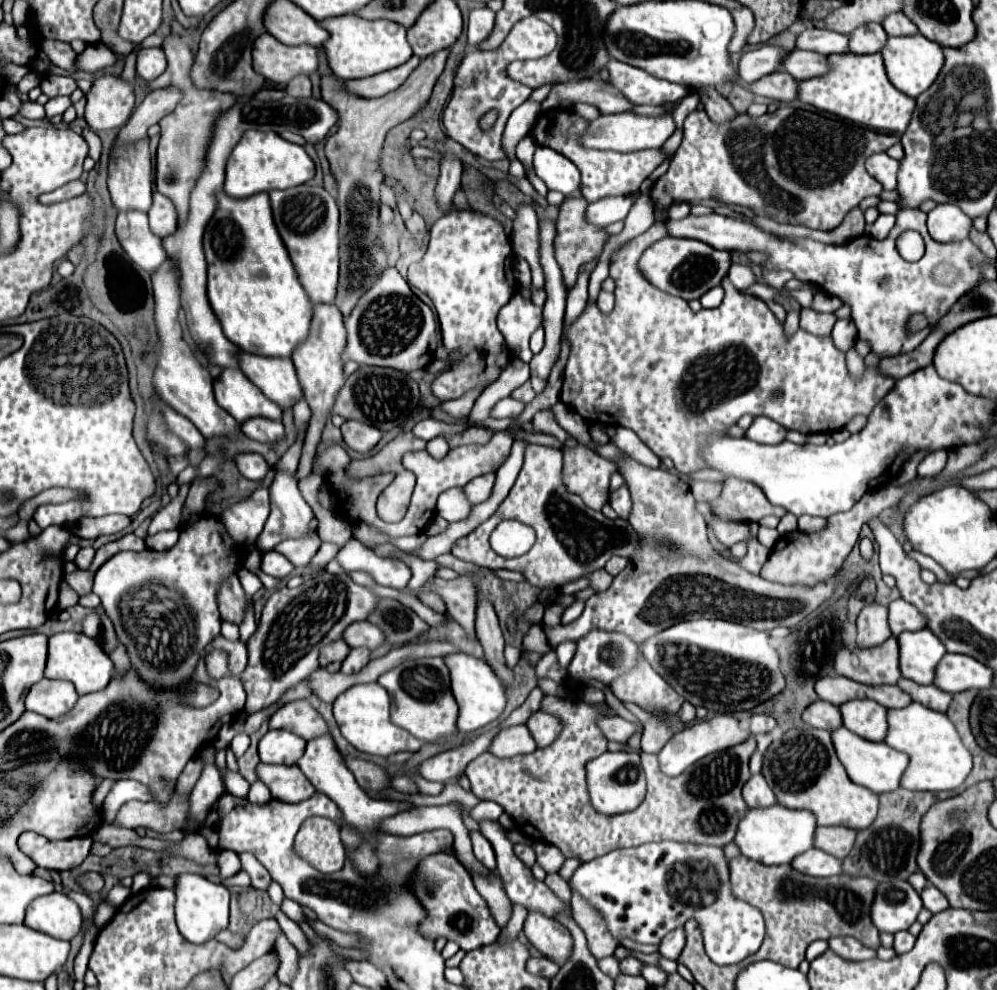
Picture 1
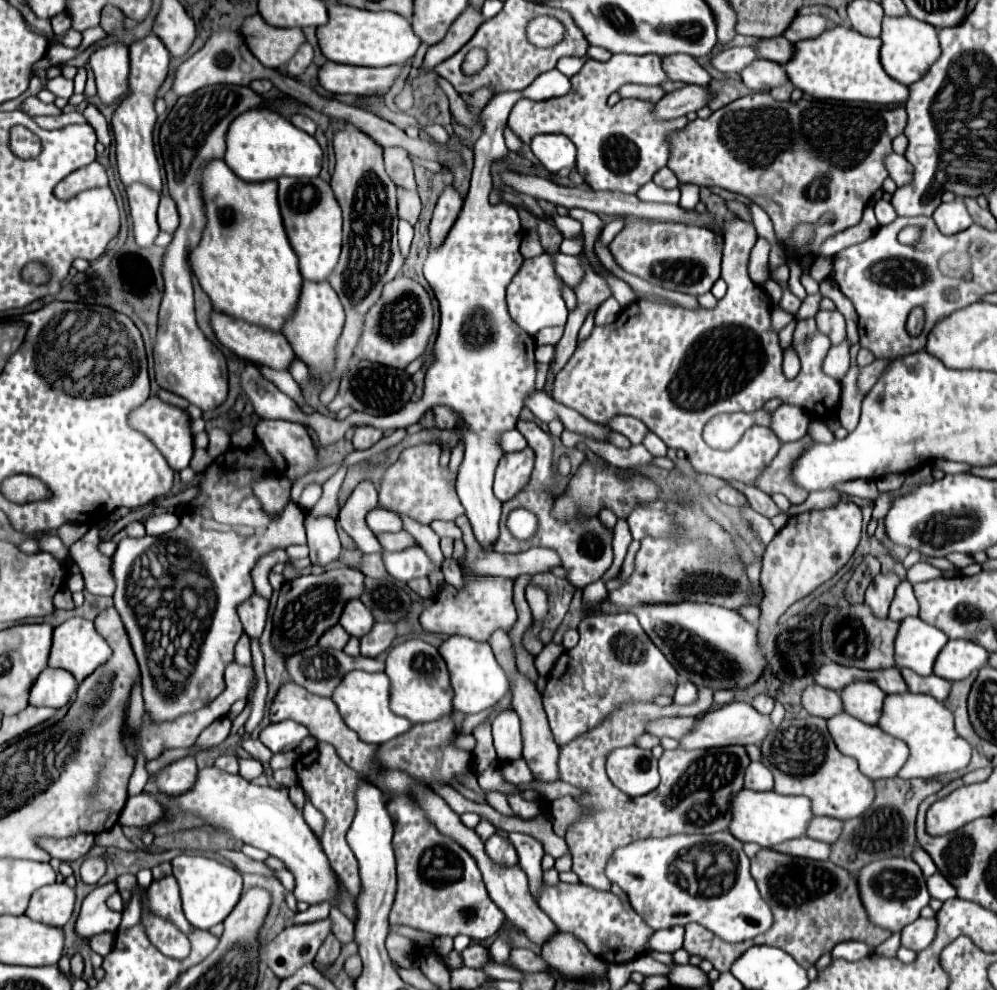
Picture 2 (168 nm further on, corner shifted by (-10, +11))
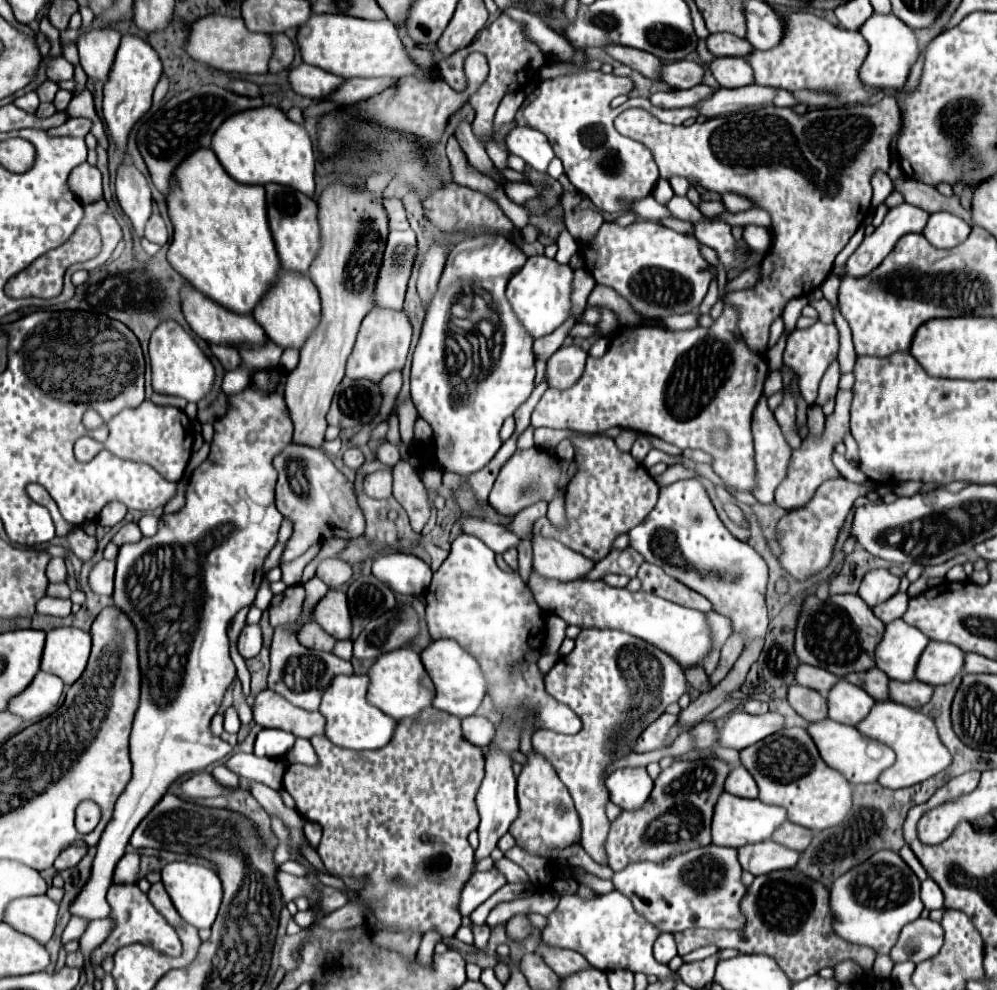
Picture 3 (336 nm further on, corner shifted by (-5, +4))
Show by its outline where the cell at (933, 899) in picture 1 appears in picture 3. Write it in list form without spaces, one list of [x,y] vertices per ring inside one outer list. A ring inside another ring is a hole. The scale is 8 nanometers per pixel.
[[[925,879],[921,883],[921,901],[925,909],[943,909],[943,893],[933,879]]]

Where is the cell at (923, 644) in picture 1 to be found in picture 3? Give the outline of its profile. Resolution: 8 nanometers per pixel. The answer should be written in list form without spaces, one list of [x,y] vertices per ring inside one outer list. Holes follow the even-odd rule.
[[[903,619],[885,627],[885,637],[877,645],[877,667],[891,679],[913,681],[921,653],[929,645],[929,637]]]

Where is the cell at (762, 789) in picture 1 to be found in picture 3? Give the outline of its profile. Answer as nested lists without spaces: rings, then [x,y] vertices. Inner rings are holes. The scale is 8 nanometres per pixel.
[[[743,765],[731,769],[731,773],[725,781],[725,791],[731,795],[737,795],[737,797],[747,797],[747,799],[757,799],[757,795],[759,795],[759,787],[757,787],[755,779]]]

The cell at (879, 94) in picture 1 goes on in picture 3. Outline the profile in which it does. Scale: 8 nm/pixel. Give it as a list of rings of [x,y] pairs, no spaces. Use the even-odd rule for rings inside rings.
[[[789,13],[785,41],[777,49],[755,51],[747,63],[755,71],[755,83],[775,89],[811,89],[833,95],[841,105],[857,105],[869,101],[875,93],[859,79],[859,69],[867,57],[867,41],[861,33],[839,29],[811,13]]]

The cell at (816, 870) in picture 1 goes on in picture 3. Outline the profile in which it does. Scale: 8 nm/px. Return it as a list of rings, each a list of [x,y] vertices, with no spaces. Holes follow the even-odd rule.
[[[761,841],[761,845],[745,845],[745,849],[739,849],[741,867],[753,875],[771,873],[777,869],[793,869],[799,859],[799,851],[793,851],[775,841]]]

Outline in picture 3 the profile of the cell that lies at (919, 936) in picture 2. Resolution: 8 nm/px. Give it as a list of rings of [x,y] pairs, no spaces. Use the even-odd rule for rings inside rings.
[[[917,919],[901,929],[901,935],[891,949],[891,959],[895,963],[913,961],[921,963],[939,953],[943,945],[943,929],[931,919]]]

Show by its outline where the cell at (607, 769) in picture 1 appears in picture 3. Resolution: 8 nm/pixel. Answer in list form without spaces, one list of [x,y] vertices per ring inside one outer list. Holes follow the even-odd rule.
[[[623,767],[613,771],[607,781],[605,781],[611,801],[619,805],[621,809],[639,809],[651,789],[653,789],[653,779],[647,775],[645,767]]]

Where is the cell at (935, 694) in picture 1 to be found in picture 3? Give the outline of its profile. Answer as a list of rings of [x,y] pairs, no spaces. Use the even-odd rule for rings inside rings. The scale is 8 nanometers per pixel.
[[[891,681],[889,683],[889,693],[891,693],[891,699],[897,701],[897,703],[903,703],[907,707],[913,707],[913,709],[921,709],[923,705],[927,705],[933,697],[933,687],[927,685],[927,683],[921,683],[921,681]]]

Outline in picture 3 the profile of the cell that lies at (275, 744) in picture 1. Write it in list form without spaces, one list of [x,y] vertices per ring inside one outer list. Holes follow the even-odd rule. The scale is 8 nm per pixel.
[[[261,729],[255,739],[255,755],[257,757],[283,757],[295,743],[295,735],[281,729]]]

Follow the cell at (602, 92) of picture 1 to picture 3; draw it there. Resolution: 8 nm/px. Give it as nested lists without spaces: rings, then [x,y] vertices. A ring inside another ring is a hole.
[[[705,83],[693,87],[693,89],[687,89],[687,91],[679,91],[679,89],[671,89],[671,91],[665,91],[665,93],[653,93],[649,97],[649,101],[655,105],[655,107],[661,107],[661,109],[673,109],[673,107],[691,107],[693,101],[701,101],[701,97],[707,97],[709,93],[713,93],[711,87],[707,87]]]

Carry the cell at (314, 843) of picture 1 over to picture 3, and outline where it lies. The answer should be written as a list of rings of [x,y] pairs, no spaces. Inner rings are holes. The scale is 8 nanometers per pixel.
[[[429,709],[417,721],[399,721],[389,745],[377,751],[341,749],[325,737],[313,737],[311,745],[319,763],[311,767],[291,765],[285,771],[283,787],[295,799],[297,811],[323,827],[317,853],[325,869],[337,877],[363,877],[365,885],[359,889],[359,897],[387,931],[413,931],[419,935],[437,931],[441,937],[453,937],[461,927],[461,893],[475,871],[475,851],[467,835],[479,825],[475,793],[485,765],[479,747],[465,741],[461,719]]]

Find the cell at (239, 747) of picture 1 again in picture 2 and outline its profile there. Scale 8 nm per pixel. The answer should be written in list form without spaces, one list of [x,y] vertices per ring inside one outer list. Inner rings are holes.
[[[250,758],[248,760],[240,760],[242,764],[240,764],[240,774],[242,776],[246,776],[246,780],[256,780],[256,778],[260,778],[262,774],[264,774],[264,768],[262,768],[262,764],[248,764],[250,762]]]

